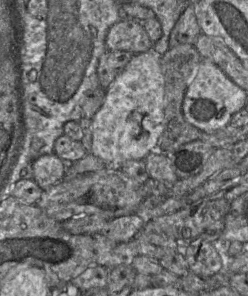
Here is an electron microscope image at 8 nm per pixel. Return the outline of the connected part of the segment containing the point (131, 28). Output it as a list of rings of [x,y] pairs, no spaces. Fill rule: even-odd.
[[[124,18],[111,26],[105,38],[106,51],[126,51],[139,54],[152,49],[153,42],[142,22]]]

